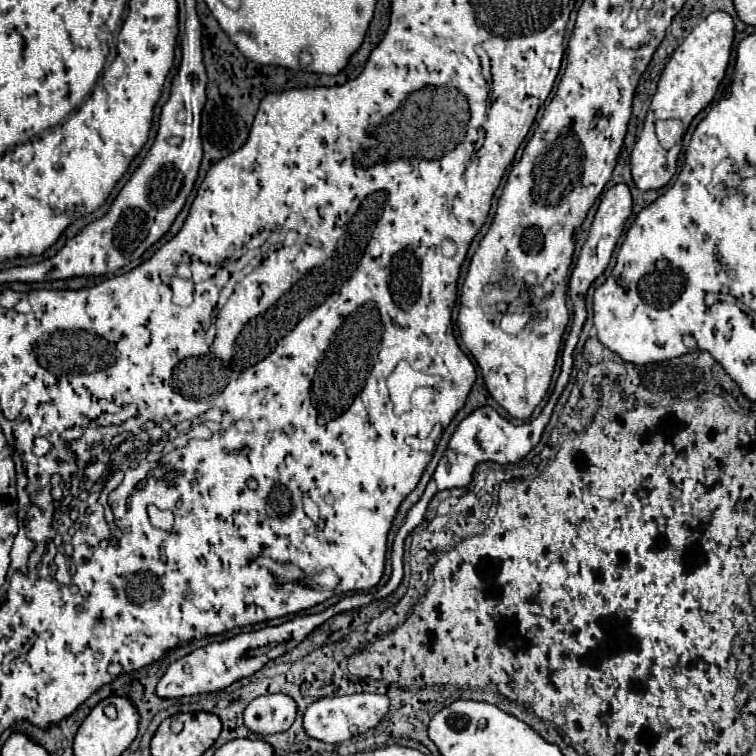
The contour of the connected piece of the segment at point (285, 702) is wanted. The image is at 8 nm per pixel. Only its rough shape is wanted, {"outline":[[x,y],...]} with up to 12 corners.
{"outline":[[284,693],[256,697],[244,725],[256,735],[290,729],[296,703]]}

